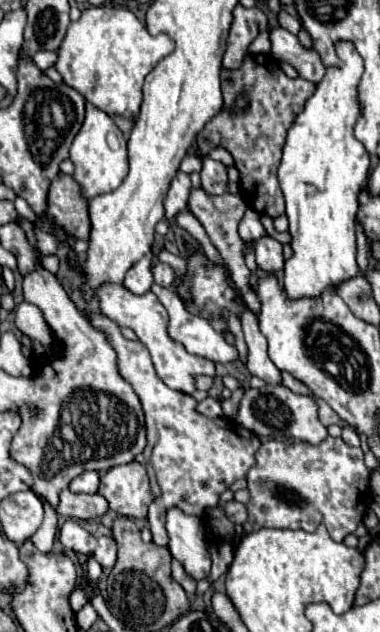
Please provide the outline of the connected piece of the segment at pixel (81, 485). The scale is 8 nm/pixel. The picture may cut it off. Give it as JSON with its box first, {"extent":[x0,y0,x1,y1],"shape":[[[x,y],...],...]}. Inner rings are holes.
{"extent":[71,472,99,494],"shape":[[[83,472],[81,476],[77,476],[71,486],[71,492],[81,492],[81,494],[95,494],[99,490],[99,474],[97,472]]]}

